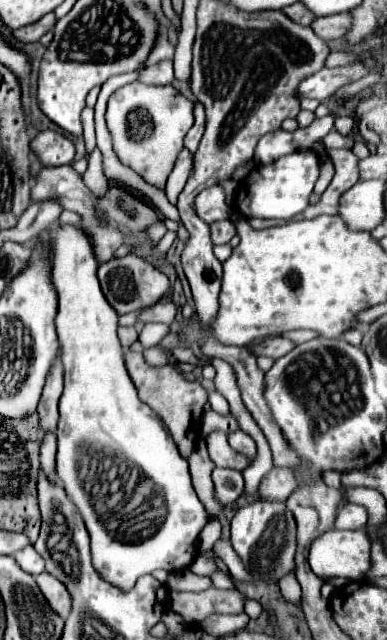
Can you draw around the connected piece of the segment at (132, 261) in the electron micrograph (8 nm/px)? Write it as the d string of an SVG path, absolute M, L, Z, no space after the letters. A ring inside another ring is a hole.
M129 254L123 258L111 258L109 262L99 264L99 282L107 302L117 310L117 314L127 314L143 306L155 304L163 294L169 292L169 280L163 272L151 266L147 260Z

